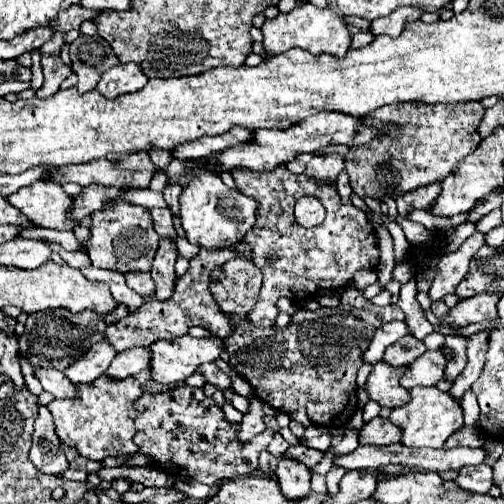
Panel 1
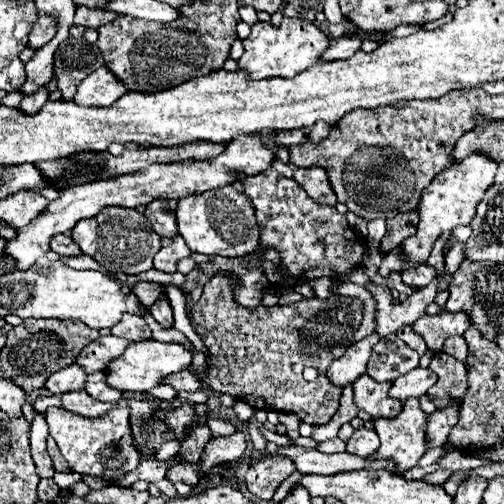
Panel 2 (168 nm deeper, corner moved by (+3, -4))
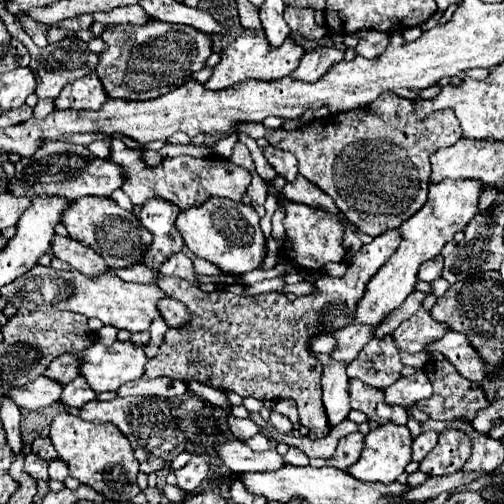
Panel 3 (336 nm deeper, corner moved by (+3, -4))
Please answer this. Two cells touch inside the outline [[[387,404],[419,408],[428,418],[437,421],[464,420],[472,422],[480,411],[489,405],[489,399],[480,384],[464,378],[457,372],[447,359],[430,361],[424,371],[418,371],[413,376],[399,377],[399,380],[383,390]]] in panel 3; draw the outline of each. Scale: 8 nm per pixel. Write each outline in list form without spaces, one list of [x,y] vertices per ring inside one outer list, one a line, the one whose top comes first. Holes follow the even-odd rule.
[[[447,359],[440,362],[437,360],[430,361],[425,366],[424,372],[432,384],[433,395],[430,398],[419,400],[415,406],[428,418],[437,421],[464,420],[470,423],[480,411],[484,411],[488,407],[489,399],[486,398],[482,386],[461,376]]]
[[[418,371],[413,376],[399,377],[399,380],[383,390],[387,404],[414,407],[419,400],[433,395],[432,384],[424,371]]]

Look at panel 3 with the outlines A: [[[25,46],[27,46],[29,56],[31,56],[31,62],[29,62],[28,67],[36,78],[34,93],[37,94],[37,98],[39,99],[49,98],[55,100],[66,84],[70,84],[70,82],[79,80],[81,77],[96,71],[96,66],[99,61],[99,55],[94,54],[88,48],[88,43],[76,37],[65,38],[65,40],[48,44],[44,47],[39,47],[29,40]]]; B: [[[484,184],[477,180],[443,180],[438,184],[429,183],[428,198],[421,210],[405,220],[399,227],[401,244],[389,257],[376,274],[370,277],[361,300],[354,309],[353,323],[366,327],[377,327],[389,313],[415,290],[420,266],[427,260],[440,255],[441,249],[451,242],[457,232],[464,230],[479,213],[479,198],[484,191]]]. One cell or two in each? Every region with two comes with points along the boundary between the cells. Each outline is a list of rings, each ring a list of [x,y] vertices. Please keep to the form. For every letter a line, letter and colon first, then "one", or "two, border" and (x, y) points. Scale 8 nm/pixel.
A: one
B: one

